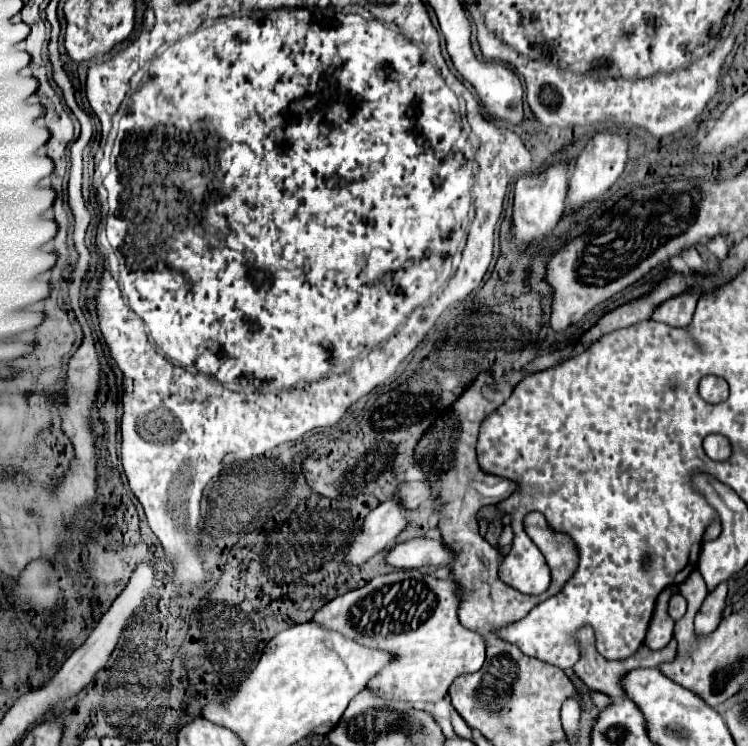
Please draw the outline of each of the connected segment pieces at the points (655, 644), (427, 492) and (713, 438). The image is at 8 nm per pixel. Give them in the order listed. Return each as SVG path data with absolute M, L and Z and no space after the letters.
M677 587L665 589L659 595L659 599L657 599L657 607L655 607L655 613L653 613L647 637L645 637L645 645L649 649L655 649L655 651L663 649L671 641L671 637L673 637L673 625L675 625L675 621L667 615L667 603L669 603L669 597L675 591L677 591Z
M407 481L401 485L401 489L395 493L395 497L399 497L407 509L417 509L421 503L425 503L433 497L433 491L427 481L415 481L415 483Z
M707 435L705 441L703 441L703 449L715 461L723 461L723 459L727 459L731 455L729 439L723 437L723 435Z

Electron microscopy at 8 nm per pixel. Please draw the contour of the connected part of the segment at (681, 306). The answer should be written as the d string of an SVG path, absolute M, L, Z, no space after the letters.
M695 289L683 293L681 297L673 297L673 299L665 301L653 313L653 321L661 321L661 323L667 323L671 327L685 327L687 329L687 325L691 325L697 299L699 299L699 295Z

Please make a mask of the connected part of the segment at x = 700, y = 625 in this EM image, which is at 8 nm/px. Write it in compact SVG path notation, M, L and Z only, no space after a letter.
M721 583L713 593L707 595L701 611L695 617L695 635L709 635L717 629L723 613L725 601L725 583Z

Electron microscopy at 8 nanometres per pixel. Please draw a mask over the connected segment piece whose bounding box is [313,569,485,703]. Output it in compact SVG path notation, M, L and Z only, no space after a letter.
M401 569L329 601L313 621L365 647L381 647L395 655L393 663L367 685L377 695L407 703L437 703L445 699L457 677L479 671L485 661L485 639L481 633L465 629L457 617L461 599L455 579L435 579L417 569Z

